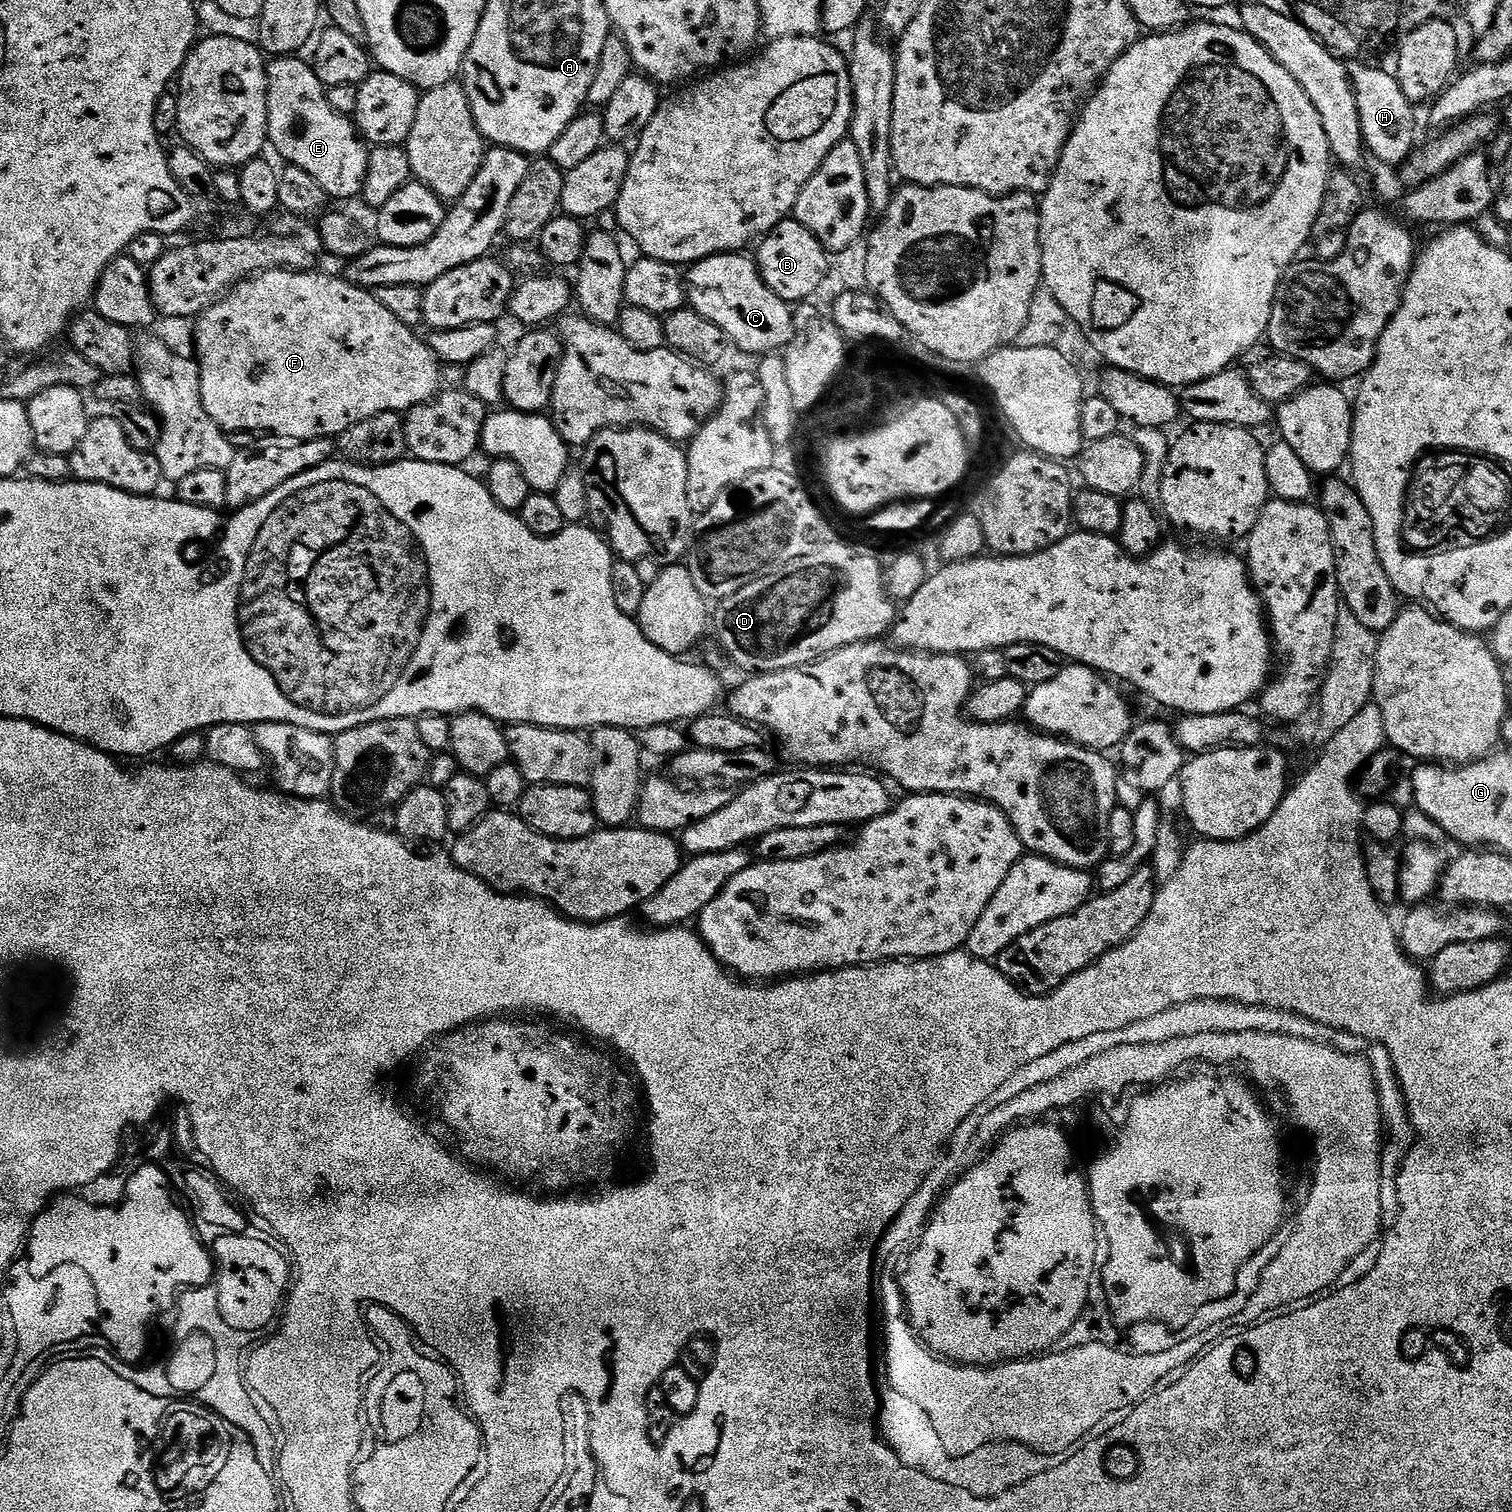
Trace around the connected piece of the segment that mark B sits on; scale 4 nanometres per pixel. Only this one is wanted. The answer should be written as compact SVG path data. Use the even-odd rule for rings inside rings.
M795 218L782 221L774 230L759 241L754 263L761 279L771 292L789 304L795 304L809 297L811 299L822 282L825 272L830 267L829 253L820 247L814 239Z

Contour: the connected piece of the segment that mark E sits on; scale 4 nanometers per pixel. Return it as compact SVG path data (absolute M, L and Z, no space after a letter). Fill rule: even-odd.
M276 58L267 65L268 73L268 144L282 159L284 164L304 171L315 187L333 196L336 200L348 200L351 196L359 197L364 190L366 166L369 149L356 130L356 125L349 117L330 110L322 95L320 79L307 59Z

